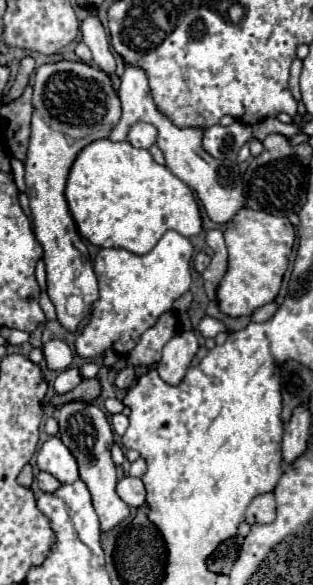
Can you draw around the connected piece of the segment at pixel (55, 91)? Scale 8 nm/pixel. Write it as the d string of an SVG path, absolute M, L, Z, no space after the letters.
M54 62L54 64L42 64L36 68L34 74L34 96L32 96L32 136L26 156L26 194L30 198L30 210L32 210L32 222L34 222L34 234L36 240L44 248L44 262L46 262L46 282L48 282L48 296L52 304L56 306L58 322L68 330L76 332L78 324L90 314L92 304L98 300L98 280L92 270L92 262L88 256L88 248L82 240L82 236L76 230L76 224L70 216L66 198L64 198L64 186L68 178L68 170L76 158L76 154L90 142L98 138L108 138L112 128L120 120L120 98L112 86L112 78L104 74L100 68L92 68L84 62Z

